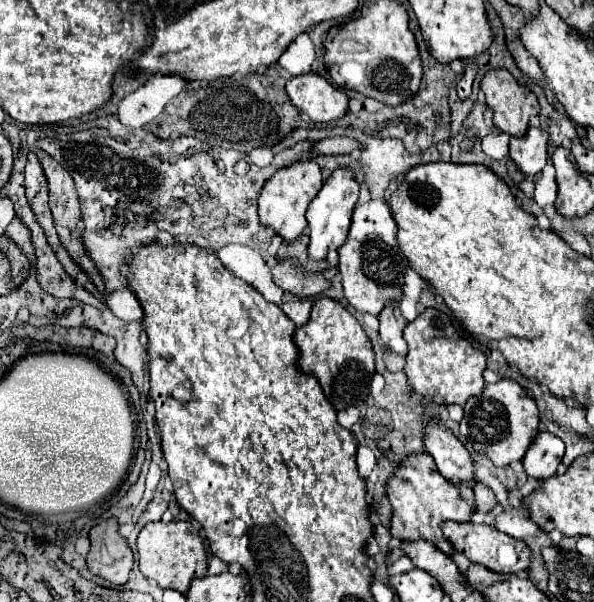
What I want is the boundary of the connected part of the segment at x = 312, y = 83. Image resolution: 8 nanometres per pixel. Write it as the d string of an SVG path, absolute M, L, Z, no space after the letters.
M309 72L295 76L285 84L285 88L293 104L303 110L311 122L329 124L347 114L349 96L343 90L331 86L319 74Z

